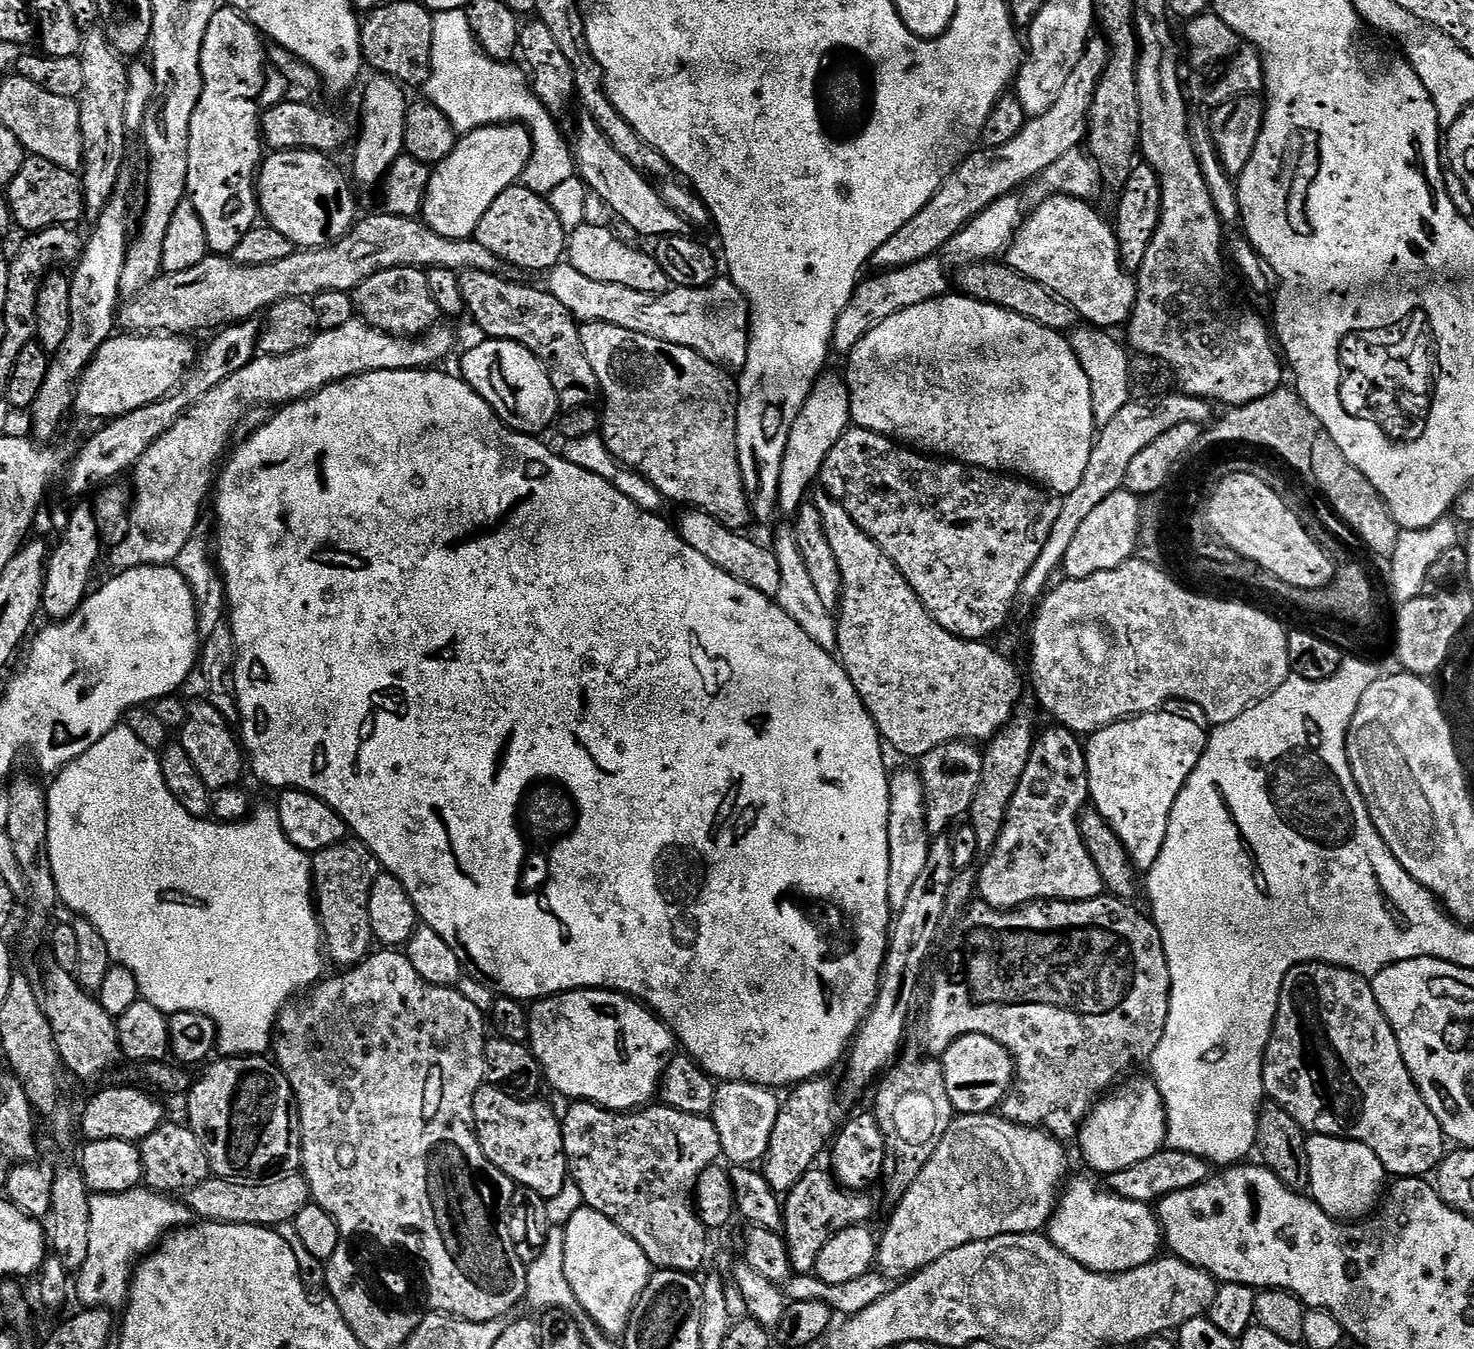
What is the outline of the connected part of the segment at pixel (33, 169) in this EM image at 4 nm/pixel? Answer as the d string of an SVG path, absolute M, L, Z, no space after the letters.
M29 155L25 159L22 170L18 170L14 182L6 185L8 201L12 207L12 213L16 219L17 229L25 233L41 232L47 228L63 228L65 226L75 225L76 219L84 216L84 185L81 177L77 173L66 170L54 162L50 162L41 156Z

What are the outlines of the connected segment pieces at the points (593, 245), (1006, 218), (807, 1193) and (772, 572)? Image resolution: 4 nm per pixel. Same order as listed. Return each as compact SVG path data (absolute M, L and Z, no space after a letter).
M585 222L571 229L566 260L578 270L578 274L586 274L586 278L594 278L594 282L614 282L614 286L630 286L630 290L657 294L669 291L673 287L672 279L659 259L648 252L627 244L604 224Z
M1077 150L1070 154L1062 154L1054 166L1050 166L1042 175L1036 177L1035 181L1029 183L1026 188L1028 196L1024 194L1013 194L1004 196L1000 200L995 200L982 214L978 214L970 221L959 234L948 243L946 255L952 260L959 262L992 262L996 256L1007 253L1010 245L1016 239L1016 231L1024 222L1025 216L1031 213L1034 202L1048 199L1049 196L1073 196L1079 200L1095 201L1095 196L1102 189L1100 179L1100 167L1092 159L1087 151Z
M817 1166L808 1171L803 1178L783 1197L784 1227L782 1235L784 1245L788 1247L790 1262L795 1273L815 1273L818 1258L830 1242L835 1232L841 1232L853 1226L868 1222L876 1204L868 1194L853 1192L840 1187L831 1171Z
M692 508L681 512L684 513L680 516L680 524L678 523L680 537L690 546L694 546L694 550L698 550L702 558L714 562L714 566L746 582L751 588L773 598L779 597L782 574L778 571L778 558L772 549L762 549L747 535L726 527L721 520L704 512L703 508Z

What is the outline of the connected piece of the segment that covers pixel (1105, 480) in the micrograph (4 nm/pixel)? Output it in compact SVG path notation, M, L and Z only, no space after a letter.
M1173 390L1168 395L1153 400L1133 399L1126 406L1122 406L1122 410L1118 410L1118 414L1110 418L1110 422L1103 424L1094 437L1090 462L1082 474L1082 482L1078 482L1078 487L1070 495L1063 497L1058 518L1050 529L1050 538L1046 538L1046 546L1042 546L1042 554L1038 554L1038 562L1034 562L1030 574L1026 574L1020 587L1019 599L1036 602L1049 591L1053 583L1052 575L1061 571L1066 550L1070 550L1070 542L1074 542L1074 534L1078 534L1082 522L1086 522L1087 516L1101 502L1106 502L1110 494L1124 488L1126 469L1130 467L1130 461L1138 453L1146 450L1146 446L1150 446L1150 442L1155 442L1161 434L1166 434L1166 430L1174 426L1182 426L1182 422L1207 425L1213 419L1212 408L1213 405L1207 400L1197 396L1186 396L1179 390Z

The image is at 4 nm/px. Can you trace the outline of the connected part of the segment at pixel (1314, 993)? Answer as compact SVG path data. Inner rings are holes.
M1313 962L1299 964L1296 968L1288 971L1280 991L1280 1001L1276 1007L1276 1021L1272 1027L1270 1042L1264 1051L1264 1090L1267 1099L1273 1104L1282 1106L1282 1110L1286 1110L1286 1114L1290 1114L1290 1118L1294 1118L1294 1122L1298 1122L1304 1128L1305 1133L1318 1136L1341 1136L1347 1140L1357 1140L1370 1146L1370 1150L1374 1150L1374 1154L1378 1154L1378 1162L1382 1162L1385 1173L1389 1177L1427 1177L1429 1174L1435 1173L1446 1155L1446 1147L1444 1148L1446 1137L1442 1126L1438 1122L1438 1118L1434 1118L1430 1106L1426 1106L1426 1102L1402 1058L1398 1038L1394 1034L1386 1014L1382 1014L1382 1010L1378 1006L1378 998L1374 998L1371 983L1349 968L1337 968L1335 964Z

